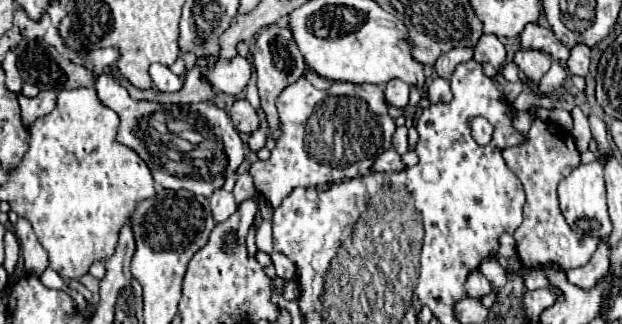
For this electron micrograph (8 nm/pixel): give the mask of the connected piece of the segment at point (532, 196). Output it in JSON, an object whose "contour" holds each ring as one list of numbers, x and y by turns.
{"contour":[[533,122,529,132,525,134,525,142,519,146,511,146,503,150,503,158,511,172,521,180,527,196,525,204,525,218,523,224,515,230,513,238,517,242,517,256,523,268,537,268,543,264,557,264,561,270,585,266,595,250,601,244,601,238,581,236,569,228,565,222,559,200,557,200,557,186,559,182,577,168,579,152,575,148,573,138,561,138,559,128,553,128,549,122]]}

